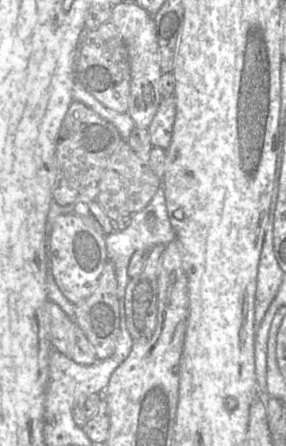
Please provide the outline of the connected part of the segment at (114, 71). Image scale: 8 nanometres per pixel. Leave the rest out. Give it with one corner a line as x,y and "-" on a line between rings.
112,21
97,29
81,31
75,47
75,78
99,102
109,109
127,113
131,93
131,69
124,39

